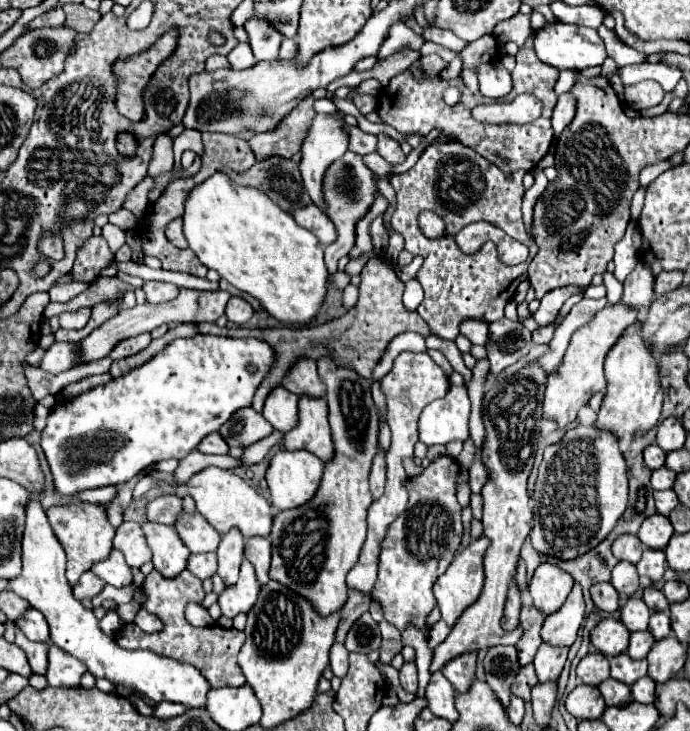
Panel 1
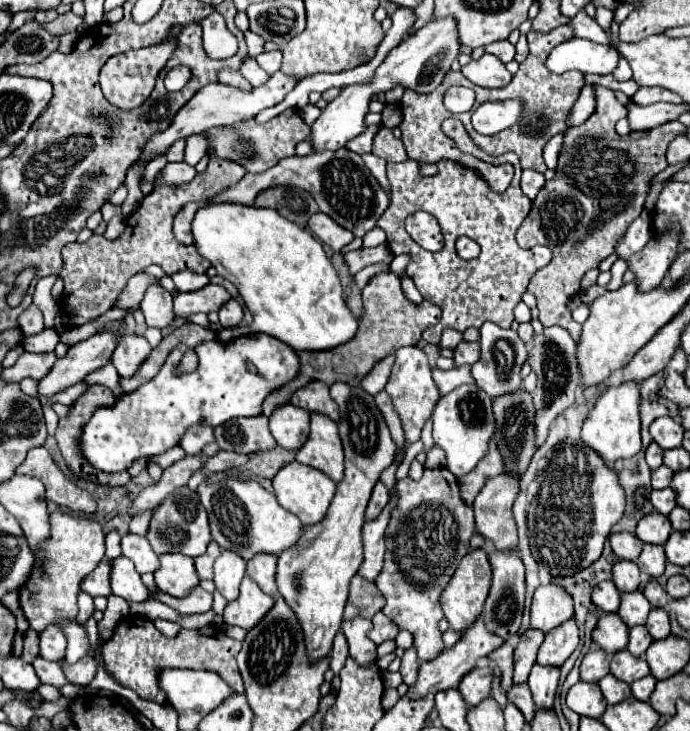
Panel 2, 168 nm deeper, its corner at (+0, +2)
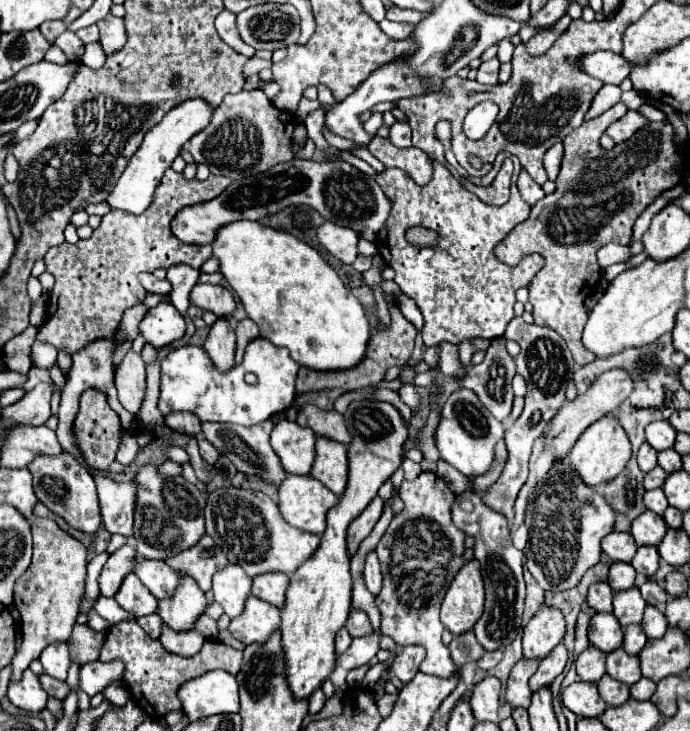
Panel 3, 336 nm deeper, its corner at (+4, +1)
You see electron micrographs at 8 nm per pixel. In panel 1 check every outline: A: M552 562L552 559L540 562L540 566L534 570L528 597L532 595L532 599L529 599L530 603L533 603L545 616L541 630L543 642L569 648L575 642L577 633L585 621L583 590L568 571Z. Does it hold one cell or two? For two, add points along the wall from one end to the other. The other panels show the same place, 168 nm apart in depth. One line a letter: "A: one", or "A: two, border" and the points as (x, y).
A: two, border (575, 582), (560, 606), (545, 616)

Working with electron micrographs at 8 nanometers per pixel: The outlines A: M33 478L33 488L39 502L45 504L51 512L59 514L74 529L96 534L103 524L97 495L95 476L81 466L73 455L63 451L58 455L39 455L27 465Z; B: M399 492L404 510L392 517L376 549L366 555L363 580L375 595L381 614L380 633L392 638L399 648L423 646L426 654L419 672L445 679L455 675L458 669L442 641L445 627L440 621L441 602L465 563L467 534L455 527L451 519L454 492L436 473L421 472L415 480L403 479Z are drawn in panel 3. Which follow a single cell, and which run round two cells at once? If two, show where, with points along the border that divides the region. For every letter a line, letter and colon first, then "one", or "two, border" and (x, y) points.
A: one
B: two, border (375, 550), (382, 577), (380, 591), (375, 595)

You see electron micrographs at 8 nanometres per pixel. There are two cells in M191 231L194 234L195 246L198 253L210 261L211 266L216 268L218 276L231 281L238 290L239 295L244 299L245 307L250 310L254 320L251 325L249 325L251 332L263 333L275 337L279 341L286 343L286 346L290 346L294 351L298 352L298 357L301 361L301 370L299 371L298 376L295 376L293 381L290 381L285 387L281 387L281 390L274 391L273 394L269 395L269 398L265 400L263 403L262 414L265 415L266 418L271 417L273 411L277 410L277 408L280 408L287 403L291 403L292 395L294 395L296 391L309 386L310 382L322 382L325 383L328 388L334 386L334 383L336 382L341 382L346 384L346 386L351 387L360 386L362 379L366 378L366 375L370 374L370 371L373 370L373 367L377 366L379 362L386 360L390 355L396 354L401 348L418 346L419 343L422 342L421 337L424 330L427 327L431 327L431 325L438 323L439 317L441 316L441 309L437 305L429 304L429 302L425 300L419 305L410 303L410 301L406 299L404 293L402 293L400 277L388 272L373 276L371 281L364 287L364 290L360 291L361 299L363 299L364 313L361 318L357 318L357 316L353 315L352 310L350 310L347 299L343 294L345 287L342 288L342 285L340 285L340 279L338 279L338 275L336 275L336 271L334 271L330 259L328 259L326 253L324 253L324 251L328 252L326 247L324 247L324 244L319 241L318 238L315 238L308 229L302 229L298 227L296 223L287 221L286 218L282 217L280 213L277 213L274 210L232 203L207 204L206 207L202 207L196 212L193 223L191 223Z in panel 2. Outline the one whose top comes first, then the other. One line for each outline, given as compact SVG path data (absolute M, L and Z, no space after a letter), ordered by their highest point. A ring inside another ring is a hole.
M224 203L207 204L198 209L191 231L198 253L210 261L218 276L231 281L244 299L245 307L254 320L249 325L251 332L275 337L298 353L334 350L356 337L359 318L353 315L347 304L343 294L345 287L340 285L340 279L324 253L328 252L326 247L308 229L298 227L268 208Z
M391 272L373 276L364 290L361 290L364 313L359 318L359 328L356 337L345 345L335 347L334 350L311 353L298 353L301 361L301 370L293 381L290 381L281 390L274 391L263 403L262 414L269 418L277 408L291 403L296 391L309 386L310 382L322 382L330 388L334 383L341 382L346 386L360 386L362 379L370 374L374 366L382 360L404 347L418 346L422 342L422 333L427 327L438 323L441 309L437 305L423 301L419 305L410 303L402 293L400 277Z

